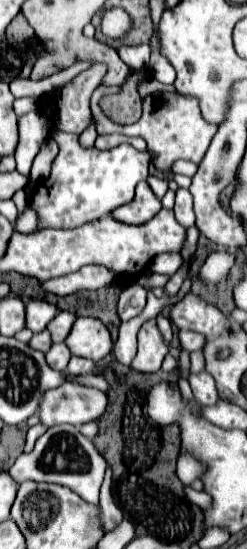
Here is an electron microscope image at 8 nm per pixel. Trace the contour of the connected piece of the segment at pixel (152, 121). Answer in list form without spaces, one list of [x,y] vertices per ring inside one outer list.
[[[98,86],[92,94],[92,114],[96,120],[96,132],[102,134],[126,134],[126,136],[140,136],[146,140],[148,144],[148,152],[150,152],[150,160],[152,166],[162,172],[168,174],[172,170],[172,164],[176,160],[190,160],[194,164],[200,164],[202,156],[206,154],[210,140],[216,134],[216,126],[208,124],[202,116],[200,116],[200,108],[196,98],[188,96],[188,94],[174,94],[174,108],[170,104],[166,104],[168,108],[146,108],[146,112],[142,114],[142,118],[136,124],[130,126],[120,126],[114,124],[112,120],[102,116],[102,110],[98,106],[98,100],[106,96],[106,94],[118,94],[120,88],[118,86]]]

